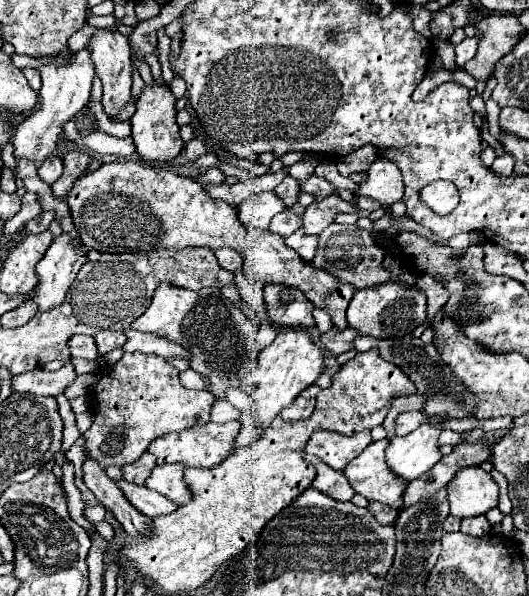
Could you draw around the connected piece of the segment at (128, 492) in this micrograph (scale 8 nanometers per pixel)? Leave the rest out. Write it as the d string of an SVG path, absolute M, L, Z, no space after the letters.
M124 479L122 481L116 481L118 487L122 487L126 499L138 509L142 511L146 517L160 517L160 515L170 515L172 511L176 511L180 505L166 499L164 495L160 495L158 491L152 491L148 487L140 487L140 485L134 485L134 483L126 483Z

